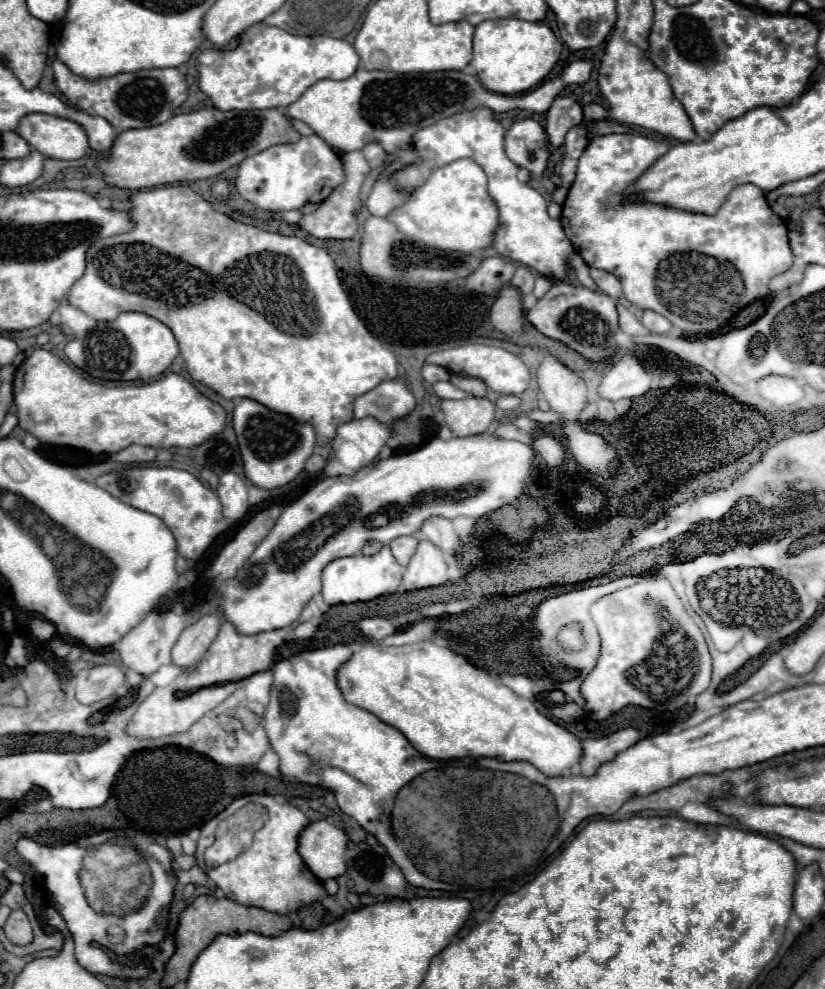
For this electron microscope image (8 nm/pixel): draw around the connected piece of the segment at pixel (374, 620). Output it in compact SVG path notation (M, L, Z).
M368 617L368 619L362 619L358 623L358 627L372 641L382 641L384 637L388 637L388 635L392 635L396 631L394 623L390 619L386 619L386 617Z

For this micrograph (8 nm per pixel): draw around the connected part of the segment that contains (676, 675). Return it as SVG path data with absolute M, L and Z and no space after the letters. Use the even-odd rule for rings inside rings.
M652 579L654 583L636 583L636 587L620 589L592 605L592 619L600 631L602 653L594 671L582 683L582 695L586 699L586 713L592 719L606 719L626 705L640 705L656 711L674 711L688 703L692 695L700 695L710 685L712 659L698 625L684 611L682 601L672 591L666 579ZM652 655L658 655L658 665L648 665Z

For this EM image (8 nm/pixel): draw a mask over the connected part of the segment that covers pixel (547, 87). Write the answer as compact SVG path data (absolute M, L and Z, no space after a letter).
M580 59L570 63L562 73L540 85L536 91L522 97L506 97L486 91L474 75L464 71L440 71L440 73L408 73L398 75L390 71L366 71L358 69L352 77L344 81L322 79L302 93L302 97L290 103L284 111L288 119L300 119L312 127L312 131L328 141L336 153L346 153L362 149L366 143L378 143L384 151L408 149L412 135L438 121L440 117L450 117L460 111L474 107L490 107L494 113L504 113L510 109L528 109L532 113L546 113L554 97L566 85L584 85L592 75L592 63Z

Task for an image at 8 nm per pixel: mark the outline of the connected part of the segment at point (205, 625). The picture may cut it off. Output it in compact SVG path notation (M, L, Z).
M220 613L204 615L196 623L188 625L172 649L172 661L182 667L194 667L206 655L210 643L218 635L220 625L222 625Z

